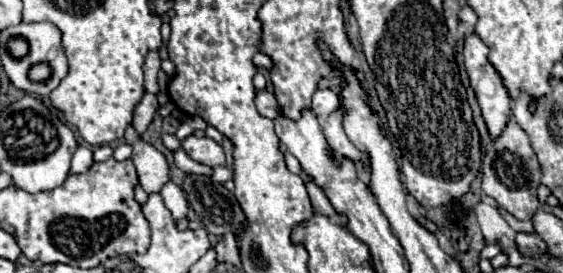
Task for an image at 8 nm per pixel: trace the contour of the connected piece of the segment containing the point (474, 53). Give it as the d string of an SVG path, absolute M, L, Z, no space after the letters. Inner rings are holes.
M470 34L466 38L462 54L488 132L490 136L500 136L502 128L506 128L510 120L512 100L502 80L498 80L498 72L494 72L494 66L488 62L488 46L476 34Z

